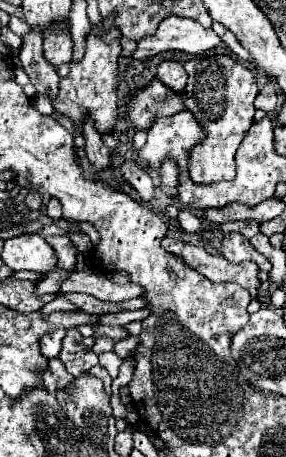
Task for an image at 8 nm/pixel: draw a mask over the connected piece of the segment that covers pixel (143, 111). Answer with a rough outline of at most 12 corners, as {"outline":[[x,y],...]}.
{"outline":[[159,78],[127,96],[135,130],[185,108],[187,92],[171,92]]}

